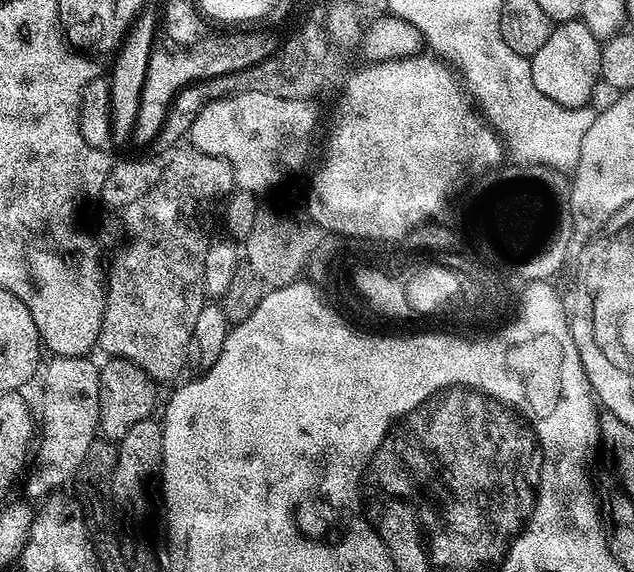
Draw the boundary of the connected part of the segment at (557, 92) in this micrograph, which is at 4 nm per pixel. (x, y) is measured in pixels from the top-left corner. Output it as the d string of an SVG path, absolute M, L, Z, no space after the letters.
M565 20L553 27L549 38L530 57L534 86L567 108L583 108L592 99L594 86L600 81L601 41L585 26L583 20Z

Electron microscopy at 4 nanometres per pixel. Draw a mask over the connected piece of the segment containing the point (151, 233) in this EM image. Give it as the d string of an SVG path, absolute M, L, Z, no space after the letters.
M177 151L175 153L177 156L163 169L158 183L146 194L142 194L138 202L130 202L130 206L122 209L128 241L113 255L117 256L112 260L112 268L110 264L106 272L99 351L108 352L104 354L117 360L134 362L151 380L157 382L174 379L183 370L184 363L186 365L189 363L194 322L206 303L202 274L204 265L202 249L206 240L198 233L188 231L200 224L199 208L206 207L211 200L223 201L230 197L237 187L236 171L230 162L205 152L187 151Z

